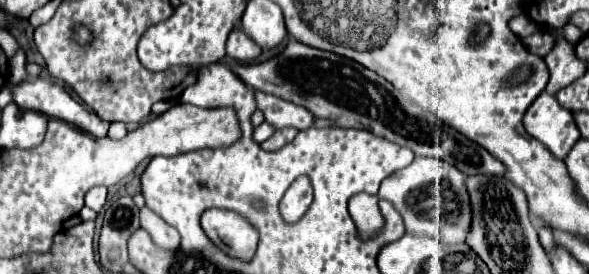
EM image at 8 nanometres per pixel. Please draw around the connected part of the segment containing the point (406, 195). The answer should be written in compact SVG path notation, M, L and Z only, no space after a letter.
M416 157L408 167L384 179L378 197L390 201L402 215L406 233L430 235L444 243L466 243L466 235L472 225L472 205L464 183L466 175L454 165L434 157Z

